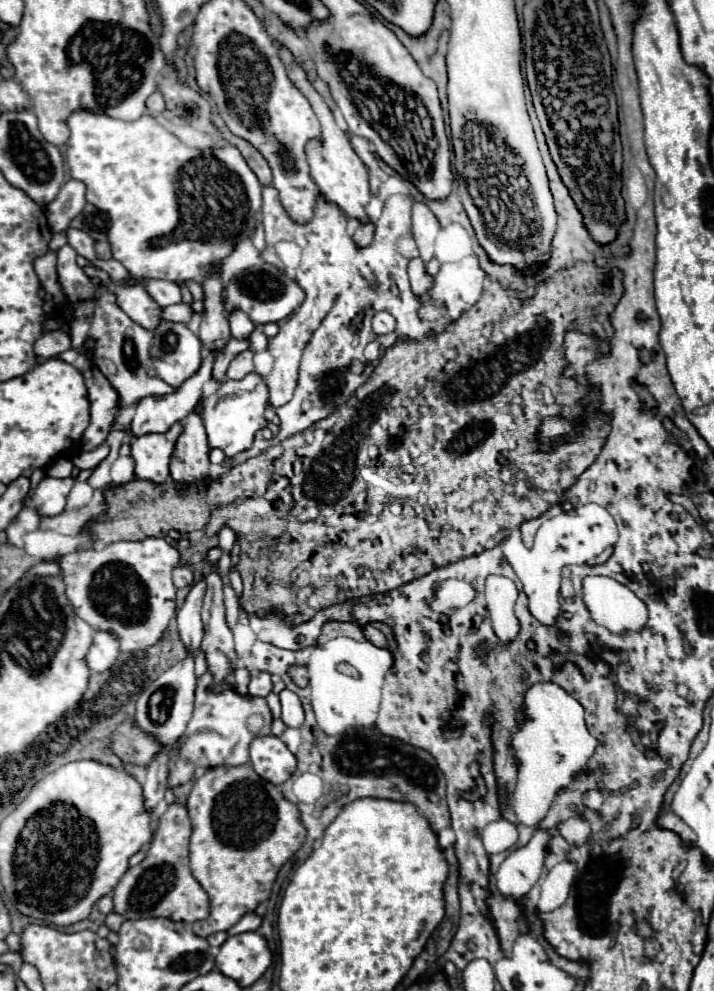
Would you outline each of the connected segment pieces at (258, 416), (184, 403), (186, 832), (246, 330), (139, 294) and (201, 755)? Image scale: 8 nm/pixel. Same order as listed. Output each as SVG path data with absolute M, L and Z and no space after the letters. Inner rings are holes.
M248 373L240 381L224 381L218 391L204 401L202 421L206 427L210 447L218 447L228 459L246 451L254 443L254 435L268 425L264 411L268 407L268 385L258 373Z
M204 353L204 359L202 359L202 367L198 369L198 373L194 377L190 377L188 381L184 381L180 385L180 389L172 395L164 395L162 399L156 399L156 397L144 397L138 407L136 407L136 415L130 423L130 431L134 437L142 437L142 435L148 435L148 433L166 433L176 421L182 421L190 411L194 411L196 403L200 401L202 397L202 387L204 383L212 377L212 363L214 363L214 355L212 353Z
M170 805L160 817L154 841L148 849L146 859L130 867L114 889L114 913L124 919L154 919L170 917L174 921L194 923L208 917L208 895L200 883L192 877L188 861L188 841L192 835L192 825L184 805Z
M232 309L228 311L228 323L230 323L230 331L232 331L232 337L248 337L254 329L254 323L250 321L250 317L240 311L240 309Z
M110 281L108 289L112 289L112 293L116 293L116 305L120 305L120 309L128 317L132 317L132 321L136 321L138 325L142 325L144 329L150 329L150 331L156 329L156 325L160 325L162 309L146 293L142 283L124 285L124 283Z
M204 673L198 679L194 715L192 715L184 735L178 739L178 743L170 751L168 787L176 787L176 785L190 781L198 767L208 769L208 767L218 767L218 765L248 763L248 751L250 751L252 739L270 733L272 713L270 713L264 697L244 699L236 691L214 693L214 691L210 691L210 687L212 687L212 677L210 677L210 673ZM250 717L262 717L260 725L252 727Z

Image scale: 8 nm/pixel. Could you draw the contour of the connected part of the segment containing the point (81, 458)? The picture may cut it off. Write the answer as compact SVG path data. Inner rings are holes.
M98 445L98 447L92 449L92 451L80 451L80 453L72 459L72 463L74 463L76 467L80 467L80 469L94 469L106 455L108 455L108 447L106 447L106 445Z

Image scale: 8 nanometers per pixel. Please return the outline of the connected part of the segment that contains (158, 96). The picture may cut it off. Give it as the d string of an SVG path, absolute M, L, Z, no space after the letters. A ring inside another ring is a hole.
M160 91L152 93L152 95L148 97L148 101L146 101L146 107L148 107L150 113L162 113L162 111L166 109L166 107L164 107L164 99L162 99L162 93L160 93Z

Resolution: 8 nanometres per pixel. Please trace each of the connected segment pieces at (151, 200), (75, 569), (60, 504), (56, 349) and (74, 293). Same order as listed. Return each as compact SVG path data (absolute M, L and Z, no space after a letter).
M74 111L68 117L66 123L70 127L70 139L66 143L66 161L68 161L68 167L70 167L70 175L86 185L86 201L108 213L108 217L110 217L108 241L110 241L110 247L112 247L112 257L126 267L130 281L168 279L176 285L186 285L186 281L196 281L196 283L202 285L222 265L222 261L232 253L238 239L242 235L246 235L248 219L250 219L250 231L248 233L250 233L250 237L254 235L254 227L256 227L256 221L258 221L256 213L260 213L260 209L262 209L262 185L256 179L256 175L250 171L244 157L240 155L240 151L234 145L210 147L210 149L188 147L178 137L174 137L164 125L154 121L150 115L142 115L136 121L120 121L120 119L112 119L108 115L98 115L98 113L92 113L92 111Z
M148 537L144 541L116 541L106 547L82 549L60 557L66 595L72 601L76 615L82 617L96 631L114 633L120 641L122 651L144 651L164 635L170 619L176 615L176 587L172 585L172 569L178 563L178 551L170 547L166 539L156 537Z
M44 477L30 497L30 505L44 517L44 515L58 515L66 507L66 497L74 485L74 477L56 479Z
M52 331L42 335L36 343L34 343L34 353L38 357L56 357L58 353L70 349L70 337L64 331Z
M70 245L58 249L58 279L68 301L94 297L92 279L84 275L82 267L76 265L76 251Z

